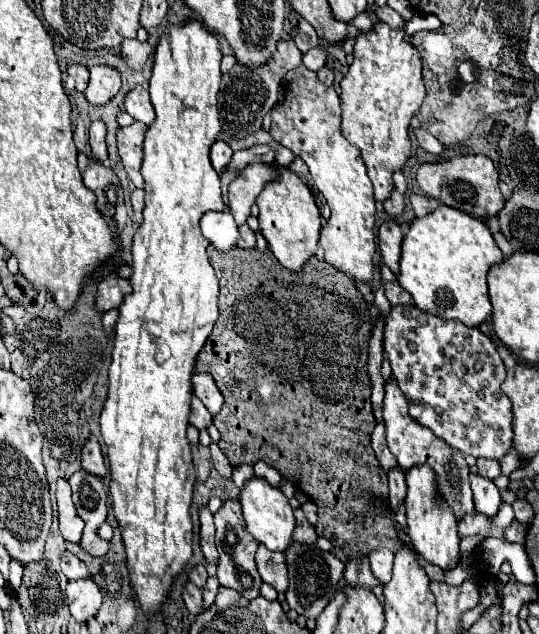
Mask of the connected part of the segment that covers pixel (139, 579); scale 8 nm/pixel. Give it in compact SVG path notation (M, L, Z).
M189 19L181 25L173 25L169 29L163 31L155 53L153 53L153 73L149 79L149 95L151 95L151 103L155 107L155 121L147 127L145 133L145 141L143 141L143 163L141 163L141 175L145 181L145 209L143 209L143 223L139 225L135 237L133 237L133 245L131 245L131 257L133 257L133 273L129 277L131 283L131 293L125 295L123 305L119 307L119 319L115 323L115 347L113 347L113 361L109 367L109 397L105 401L103 413L101 413L101 435L103 441L107 445L107 457L109 457L109 469L111 469L111 499L113 499L113 511L117 515L117 523L123 535L123 545L127 551L127 567L131 571L131 585L133 591L137 593L137 599L141 603L143 613L155 613L161 603L167 599L167 593L171 589L173 577L179 575L185 567L185 563L191 557L191 515L189 515L189 507L191 507L191 493L193 493L193 483L195 483L195 469L193 469L193 461L191 461L191 447L187 441L187 425L189 425L189 403L191 403L191 393L193 393L193 385L191 385L191 375L193 375L193 367L195 367L195 359L201 351L201 347L205 345L217 317L217 295L219 295L219 281L215 277L215 271L207 259L207 245L209 241L203 237L201 229L199 229L199 221L203 217L203 213L207 211L223 211L223 199L221 199L221 181L219 175L215 173L211 161L209 161L209 149L215 143L215 137L221 129L219 123L219 111L217 111L217 91L219 91L219 83L221 83L221 47L219 41L215 37L215 33L211 33L209 29L205 29L201 23Z

